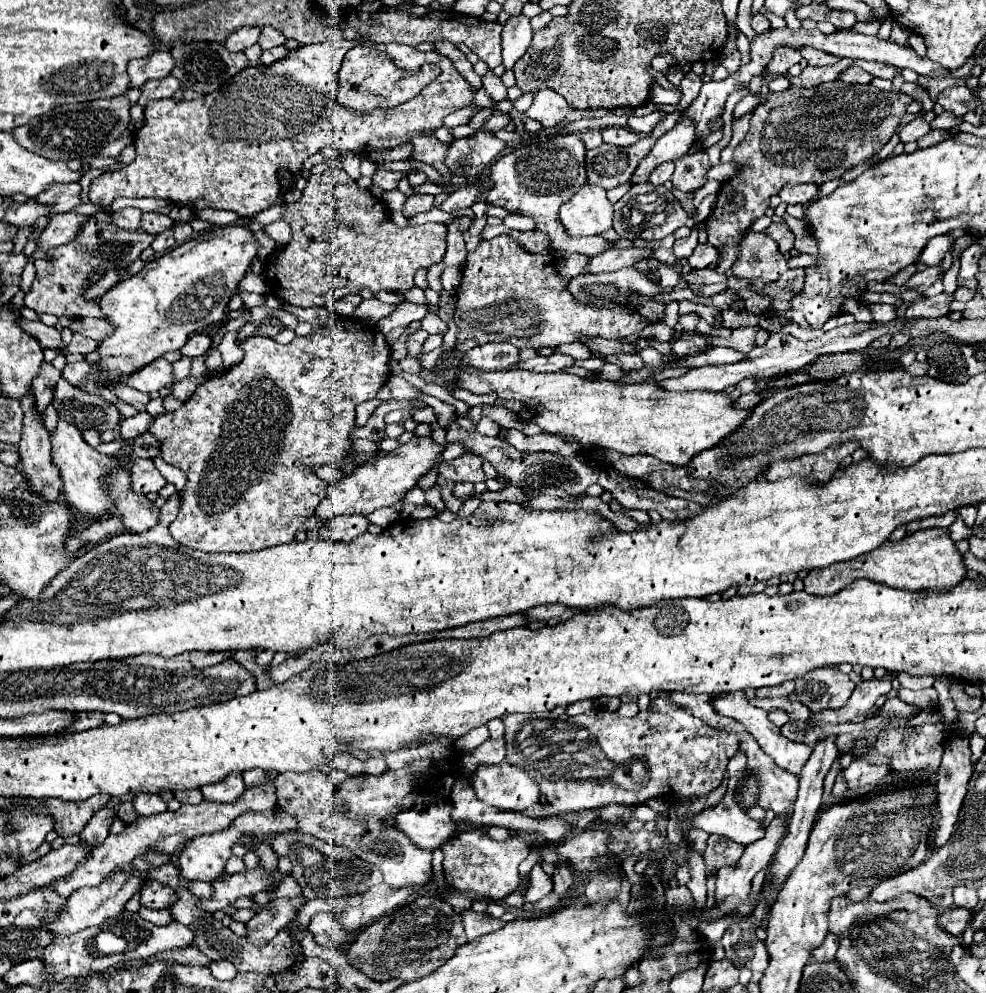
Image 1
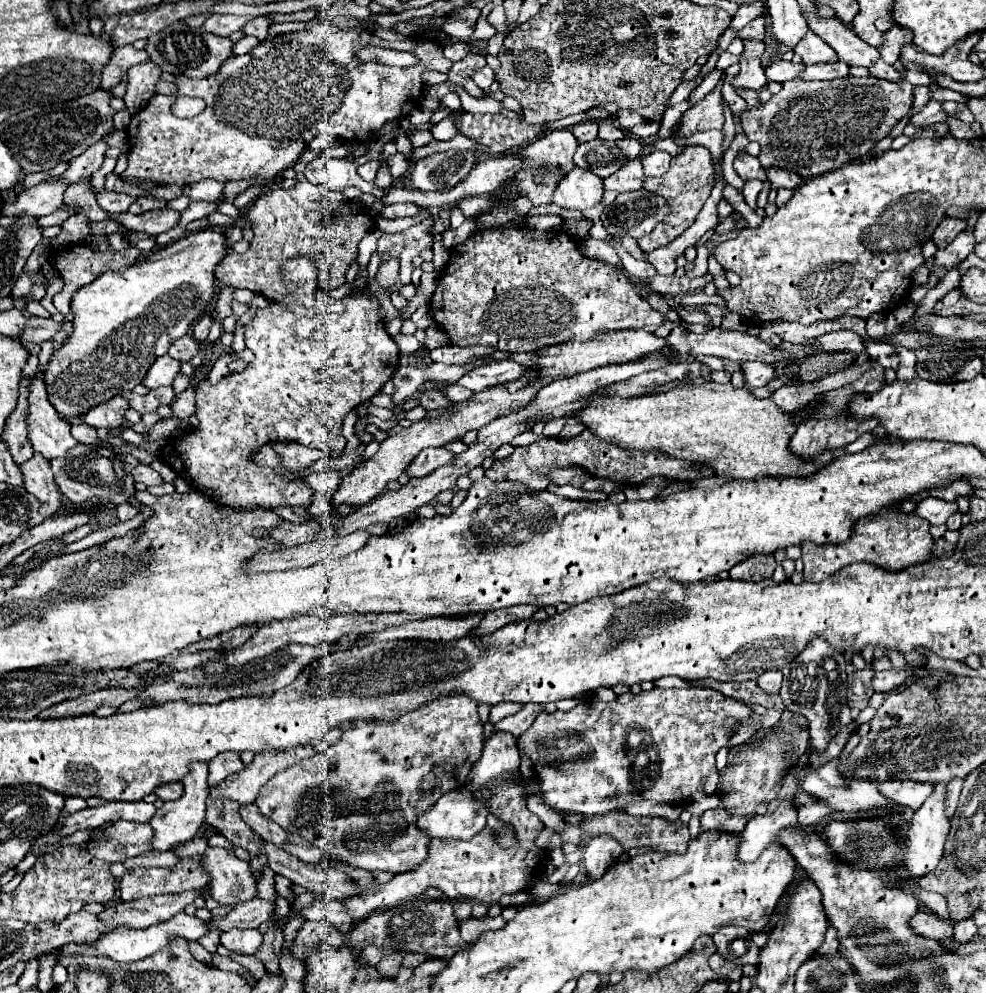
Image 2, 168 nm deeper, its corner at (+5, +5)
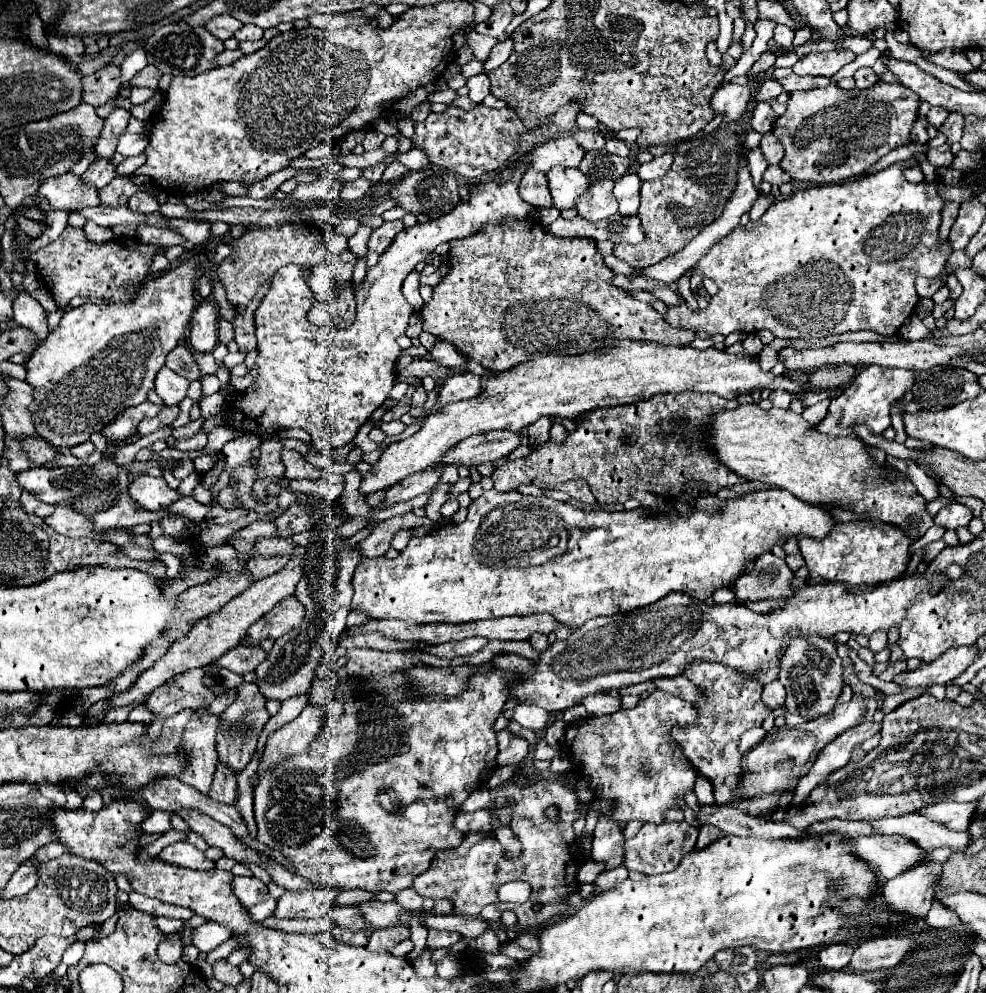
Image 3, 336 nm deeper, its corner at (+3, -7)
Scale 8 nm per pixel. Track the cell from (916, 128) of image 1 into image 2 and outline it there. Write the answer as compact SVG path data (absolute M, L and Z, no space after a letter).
M930 100L918 114L914 114L910 118L910 124L918 126L918 128L926 128L930 124L936 124L936 122L944 122L948 116L942 112L940 104L936 100Z

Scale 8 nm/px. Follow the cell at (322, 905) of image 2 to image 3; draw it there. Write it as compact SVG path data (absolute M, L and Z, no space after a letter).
M336 906L330 914L338 926L342 928L350 928L350 930L360 930L366 926L364 922L364 914L360 912L358 906Z

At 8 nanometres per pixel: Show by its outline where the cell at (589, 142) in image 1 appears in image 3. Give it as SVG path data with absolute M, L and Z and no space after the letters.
M578 130L574 136L586 150L600 150L606 144L606 134L600 130Z

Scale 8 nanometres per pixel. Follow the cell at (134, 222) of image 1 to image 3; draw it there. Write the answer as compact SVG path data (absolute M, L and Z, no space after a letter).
M116 176L110 180L108 186L100 188L100 202L108 206L124 206L132 194L140 190L138 184L132 182L132 176Z

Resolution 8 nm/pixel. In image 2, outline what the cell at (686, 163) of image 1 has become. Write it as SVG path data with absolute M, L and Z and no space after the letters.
M688 146L684 148L684 152L680 156L674 156L672 158L672 166L666 174L662 174L660 178L644 178L644 188L654 192L654 194L660 194L668 200L672 212L670 216L660 222L654 232L650 232L650 236L644 236L642 240L638 240L638 246L642 252L652 252L660 246L666 246L670 244L674 238L678 238L688 226L694 224L694 218L696 214L700 212L700 208L704 206L706 198L710 196L710 190L714 186L714 178L712 178L712 162L710 162L710 152L702 146Z

